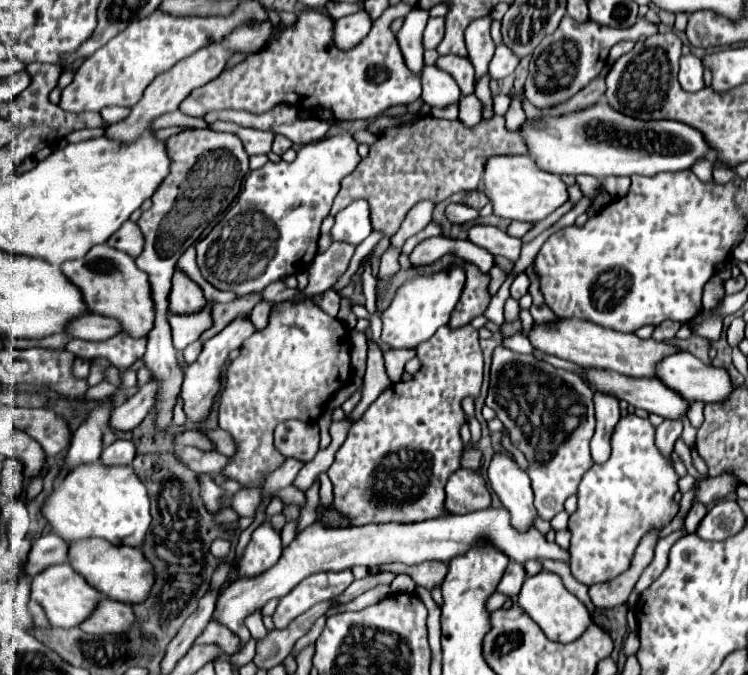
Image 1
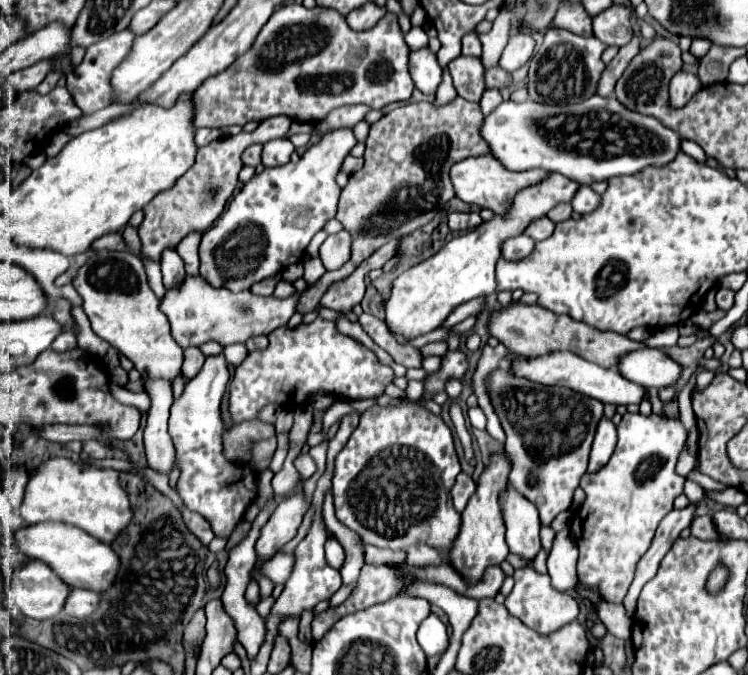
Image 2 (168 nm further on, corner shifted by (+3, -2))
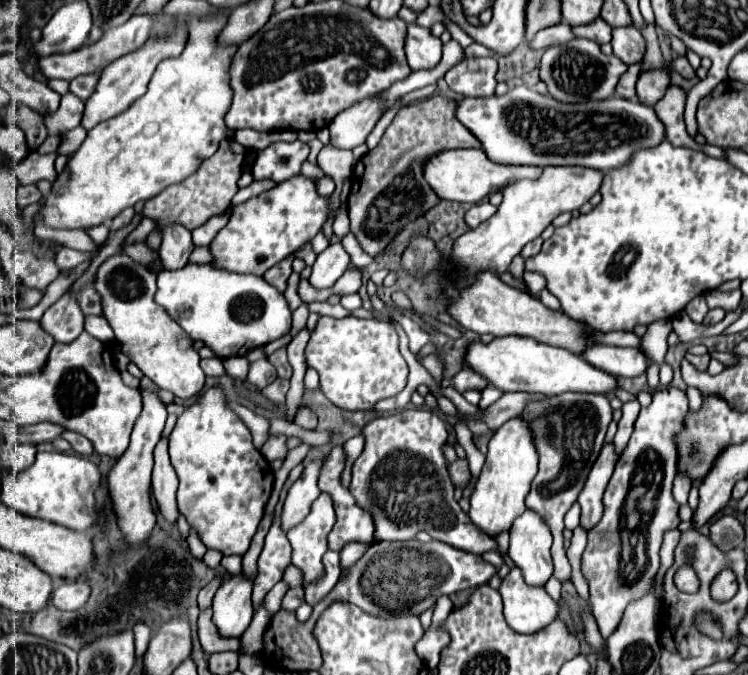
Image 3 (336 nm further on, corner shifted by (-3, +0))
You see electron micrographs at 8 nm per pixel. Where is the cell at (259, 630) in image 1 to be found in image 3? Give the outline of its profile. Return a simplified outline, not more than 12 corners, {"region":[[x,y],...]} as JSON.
{"region":[[255,532],[249,550],[243,554],[241,574],[257,576],[257,558],[265,534]]}

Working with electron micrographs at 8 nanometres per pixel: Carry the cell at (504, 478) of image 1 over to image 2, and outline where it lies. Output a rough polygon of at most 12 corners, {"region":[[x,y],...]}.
{"region":[[513,488],[501,496],[509,552],[541,550],[537,508]]}

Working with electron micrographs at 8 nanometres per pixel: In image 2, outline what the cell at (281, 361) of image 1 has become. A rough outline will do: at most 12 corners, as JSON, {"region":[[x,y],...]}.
{"region":[[313,320],[277,328],[229,384],[235,424],[313,392],[379,398],[393,368]]}

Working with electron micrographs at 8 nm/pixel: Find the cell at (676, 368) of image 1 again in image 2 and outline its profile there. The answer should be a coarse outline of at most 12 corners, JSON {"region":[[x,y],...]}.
{"region":[[655,348],[617,362],[643,388],[673,386],[681,366]]}

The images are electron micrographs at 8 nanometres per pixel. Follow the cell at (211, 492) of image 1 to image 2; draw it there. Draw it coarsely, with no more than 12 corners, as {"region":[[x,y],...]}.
{"region":[[225,356],[171,406],[185,506],[229,538],[257,498],[249,464],[223,456]]}

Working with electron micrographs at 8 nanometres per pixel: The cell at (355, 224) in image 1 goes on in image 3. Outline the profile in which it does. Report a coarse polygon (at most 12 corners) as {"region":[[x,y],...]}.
{"region":[[329,244],[315,260],[309,282],[329,288],[351,258],[343,244]]}

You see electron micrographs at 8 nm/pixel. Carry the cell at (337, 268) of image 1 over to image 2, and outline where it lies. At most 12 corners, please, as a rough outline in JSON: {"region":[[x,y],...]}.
{"region":[[185,276],[159,304],[183,348],[285,326],[297,296]]}

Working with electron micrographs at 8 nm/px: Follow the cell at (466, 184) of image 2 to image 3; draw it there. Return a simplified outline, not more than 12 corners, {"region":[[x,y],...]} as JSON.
{"region":[[483,150],[441,152],[425,164],[443,200],[477,202],[539,166],[503,166]]}

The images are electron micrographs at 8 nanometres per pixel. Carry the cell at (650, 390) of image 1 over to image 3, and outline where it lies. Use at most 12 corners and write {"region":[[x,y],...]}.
{"region":[[523,336],[473,342],[467,366],[503,392],[597,392],[617,378]]}

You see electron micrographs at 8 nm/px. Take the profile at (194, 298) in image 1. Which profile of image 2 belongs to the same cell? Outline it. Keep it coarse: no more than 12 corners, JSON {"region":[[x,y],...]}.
{"region":[[175,248],[161,254],[163,284],[177,286],[183,280],[185,264]]}

